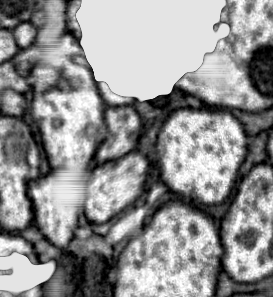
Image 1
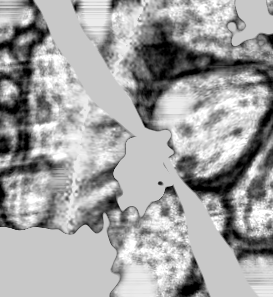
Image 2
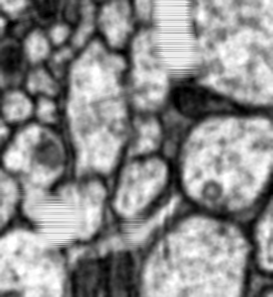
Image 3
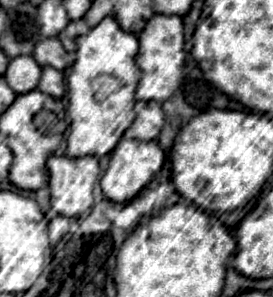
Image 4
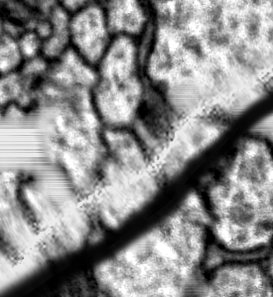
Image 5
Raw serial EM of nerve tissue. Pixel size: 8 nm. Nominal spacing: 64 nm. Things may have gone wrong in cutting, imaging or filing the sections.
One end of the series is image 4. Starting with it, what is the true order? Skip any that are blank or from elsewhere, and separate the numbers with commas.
4, 3, 2, 1, 5

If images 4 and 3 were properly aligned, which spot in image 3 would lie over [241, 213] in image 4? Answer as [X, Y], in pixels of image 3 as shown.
[254, 214]

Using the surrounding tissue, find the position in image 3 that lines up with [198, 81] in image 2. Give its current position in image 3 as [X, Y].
[221, 119]

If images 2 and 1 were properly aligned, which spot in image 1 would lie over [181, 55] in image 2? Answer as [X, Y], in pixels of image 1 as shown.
[181, 94]

